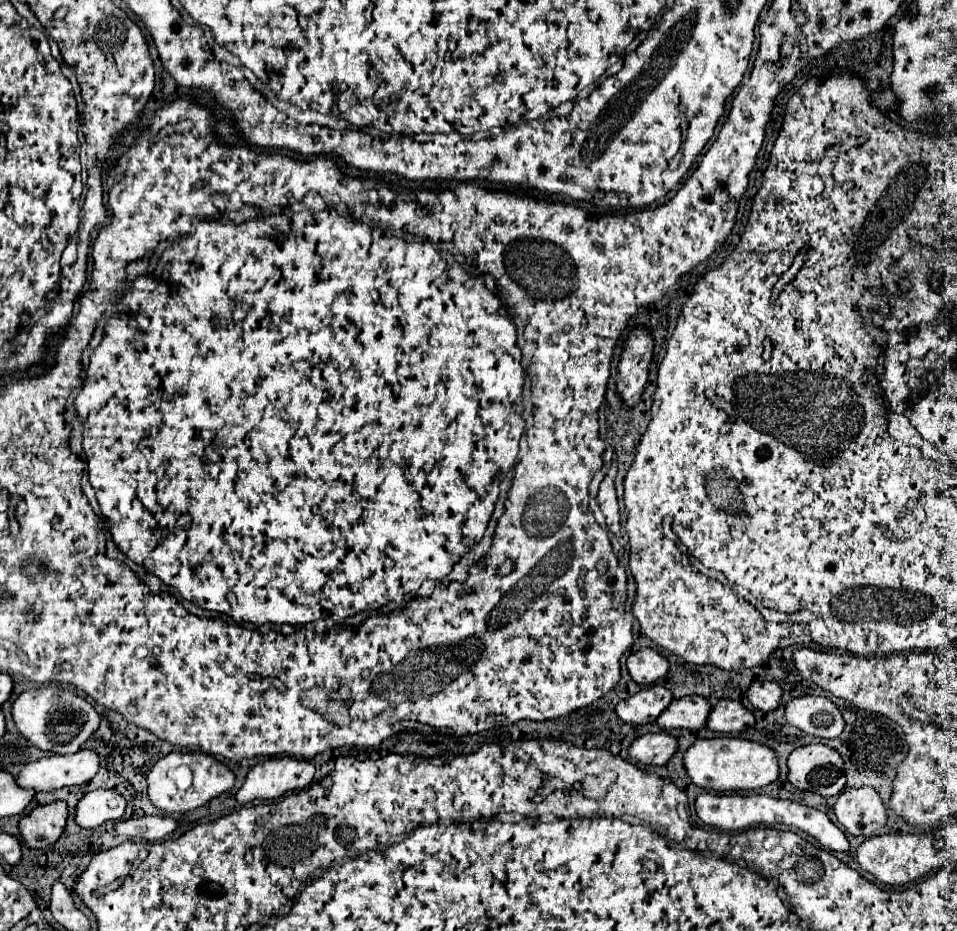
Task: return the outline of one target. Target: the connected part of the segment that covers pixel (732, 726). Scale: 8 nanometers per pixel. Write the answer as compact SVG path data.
M719 700L707 720L707 728L721 734L739 734L755 726L755 716L737 700Z

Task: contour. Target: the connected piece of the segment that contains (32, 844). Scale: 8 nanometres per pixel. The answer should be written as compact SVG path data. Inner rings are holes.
M57 800L45 806L33 808L19 822L21 838L29 848L45 848L55 844L67 824L67 802Z

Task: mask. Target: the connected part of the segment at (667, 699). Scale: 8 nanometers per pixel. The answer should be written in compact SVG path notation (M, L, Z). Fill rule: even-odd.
M649 686L635 696L617 704L617 716L627 724L649 724L673 702L673 694L665 686Z

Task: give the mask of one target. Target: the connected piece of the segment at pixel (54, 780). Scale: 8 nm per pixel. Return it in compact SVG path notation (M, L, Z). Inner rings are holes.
M79 750L75 754L65 754L65 756L45 756L39 758L35 762L29 762L23 772L17 776L17 784L23 788L31 788L35 792L43 792L43 790L59 790L63 786L79 786L89 782L99 770L99 756L93 750Z

